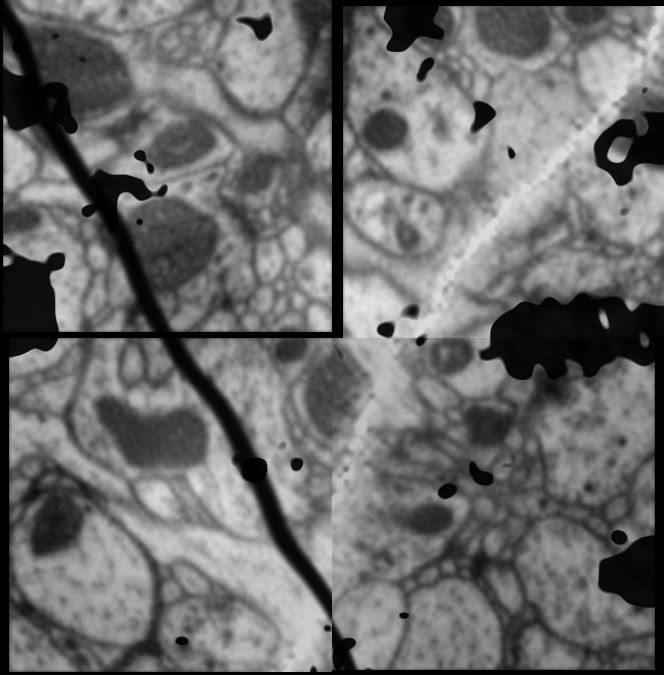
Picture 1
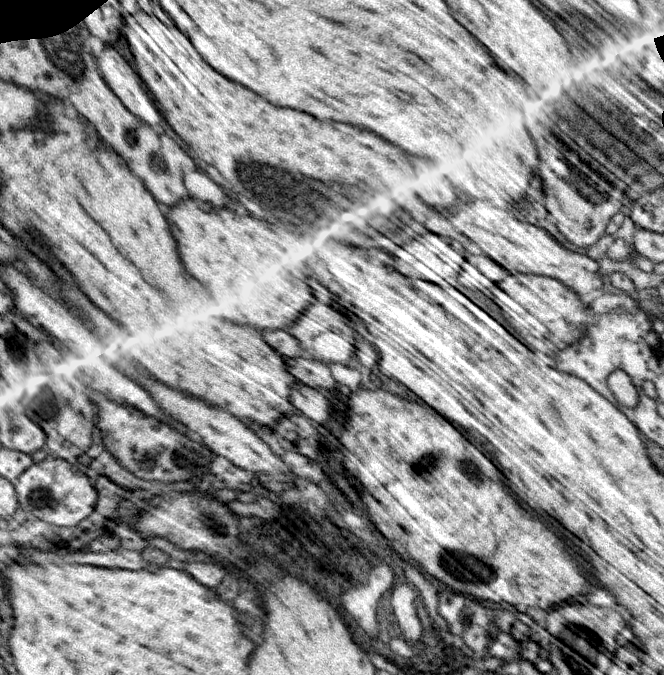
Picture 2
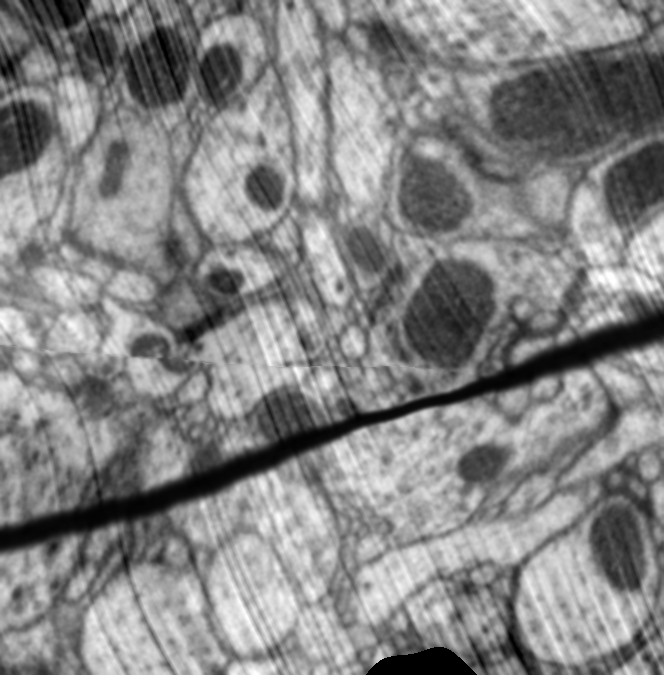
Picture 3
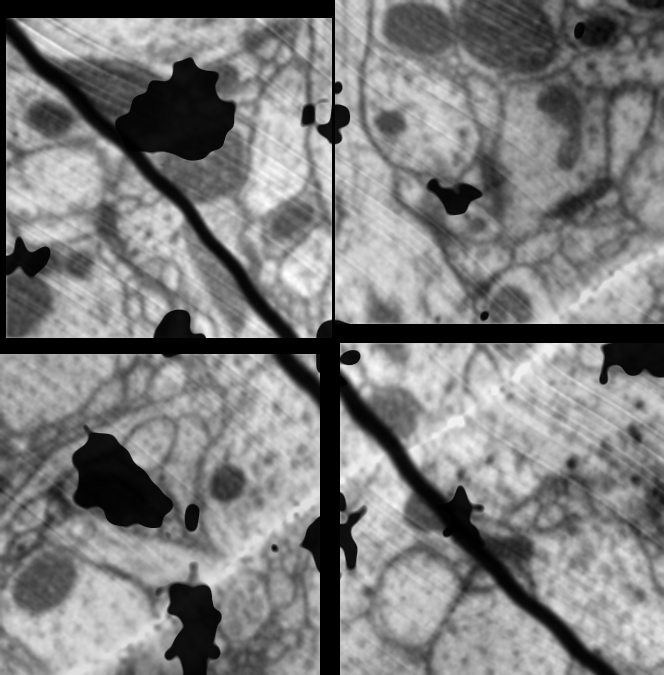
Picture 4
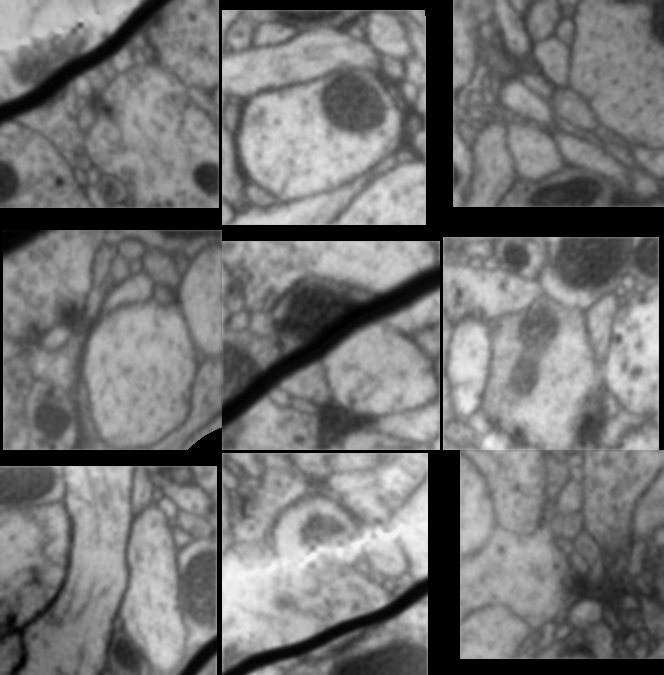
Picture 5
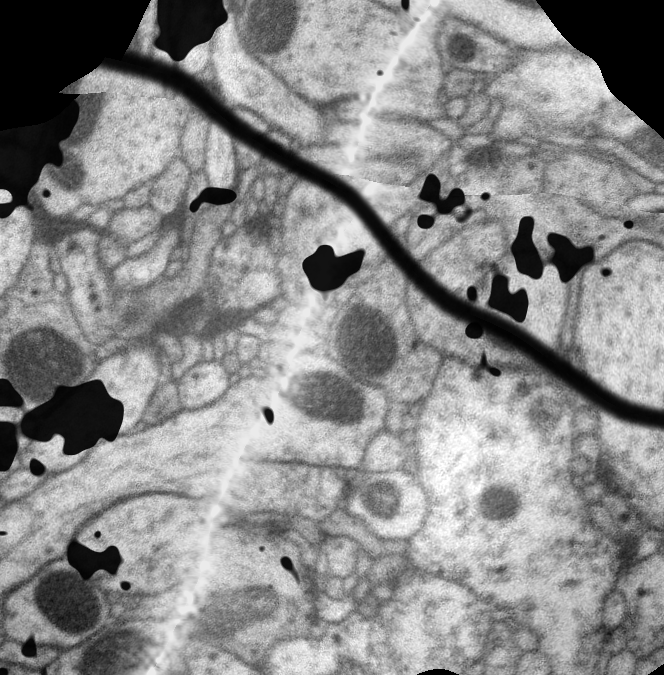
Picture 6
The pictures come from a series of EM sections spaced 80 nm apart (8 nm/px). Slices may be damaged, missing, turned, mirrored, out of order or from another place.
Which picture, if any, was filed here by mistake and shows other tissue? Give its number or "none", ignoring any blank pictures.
2

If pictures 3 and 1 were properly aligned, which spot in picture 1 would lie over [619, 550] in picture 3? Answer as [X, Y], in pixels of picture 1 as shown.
[54, 532]

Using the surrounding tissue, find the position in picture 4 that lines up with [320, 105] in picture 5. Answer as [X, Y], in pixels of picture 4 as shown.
[78, 586]

